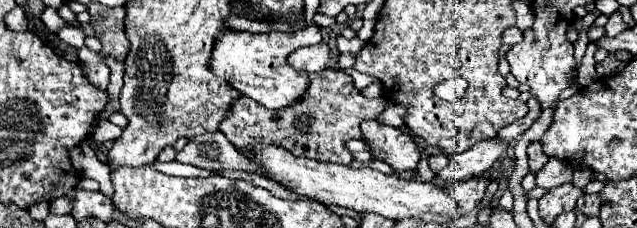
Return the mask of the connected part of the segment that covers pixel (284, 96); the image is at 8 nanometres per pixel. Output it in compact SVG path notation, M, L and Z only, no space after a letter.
M310 25L304 31L296 33L240 33L226 31L218 33L218 41L214 43L214 53L210 57L212 71L226 79L236 91L248 95L268 109L284 109L296 103L308 89L308 75L292 69L286 63L286 57L306 45L314 45L322 41L322 31L318 25Z

